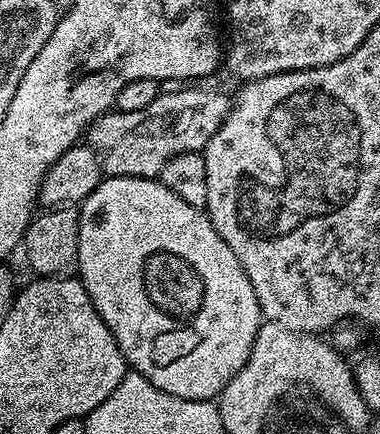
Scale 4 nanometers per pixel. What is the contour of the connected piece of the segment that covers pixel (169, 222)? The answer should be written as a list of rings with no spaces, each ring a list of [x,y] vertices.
[[[113,177],[103,178],[97,189],[80,204],[78,211],[78,266],[84,289],[96,305],[96,313],[108,325],[112,337],[116,337],[116,345],[120,345],[120,353],[124,353],[127,364],[137,374],[143,375],[156,389],[164,389],[164,393],[172,393],[172,397],[191,399],[192,401],[217,400],[223,389],[240,373],[240,369],[248,361],[252,353],[252,345],[256,341],[256,333],[263,325],[262,310],[256,301],[256,289],[252,289],[252,281],[248,281],[248,273],[240,265],[236,253],[228,249],[228,241],[216,233],[209,215],[200,207],[188,205],[181,197],[176,197],[172,189],[168,189],[157,179],[141,179],[140,177]]]

